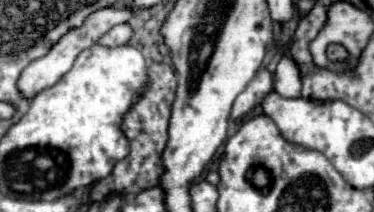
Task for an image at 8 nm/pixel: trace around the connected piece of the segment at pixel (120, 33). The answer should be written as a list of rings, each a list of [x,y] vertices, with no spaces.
[[[118,24],[100,38],[100,44],[102,46],[122,46],[122,44],[128,44],[130,38],[132,38],[132,28],[128,24]]]

